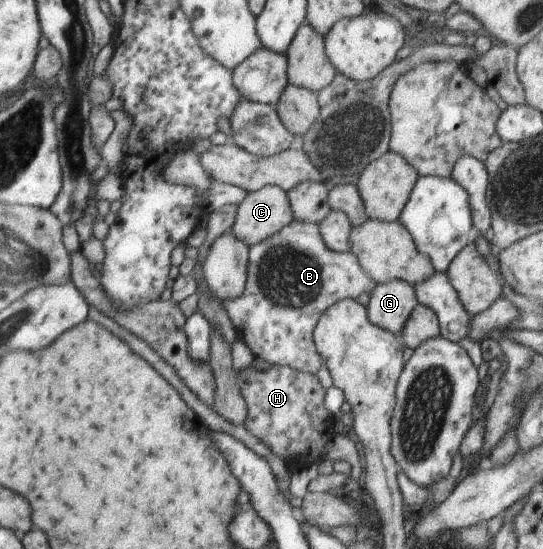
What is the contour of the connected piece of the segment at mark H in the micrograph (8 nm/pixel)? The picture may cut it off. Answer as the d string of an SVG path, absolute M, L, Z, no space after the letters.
M255 357L250 367L243 369L238 374L237 384L241 388L243 398L248 406L248 414L245 428L247 432L257 437L290 468L304 468L310 464L321 462L321 456L325 459L327 444L337 434L333 427L333 416L327 408L325 399L325 385L321 379L310 372L303 372L287 365L271 365L268 369L257 370Z

